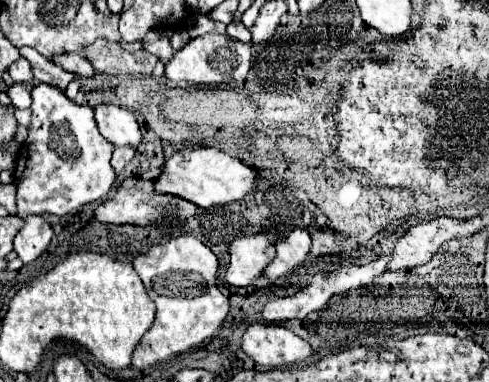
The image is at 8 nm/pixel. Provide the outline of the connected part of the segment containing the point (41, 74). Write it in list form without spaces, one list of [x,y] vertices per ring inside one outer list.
[[[22,47],[20,55],[30,61],[32,69],[34,69],[36,83],[48,83],[48,85],[52,85],[52,87],[56,87],[56,89],[60,89],[64,93],[66,87],[68,87],[68,83],[74,79],[74,75],[70,75],[68,71],[64,71],[60,65],[56,65],[50,59],[38,55],[36,49]]]

